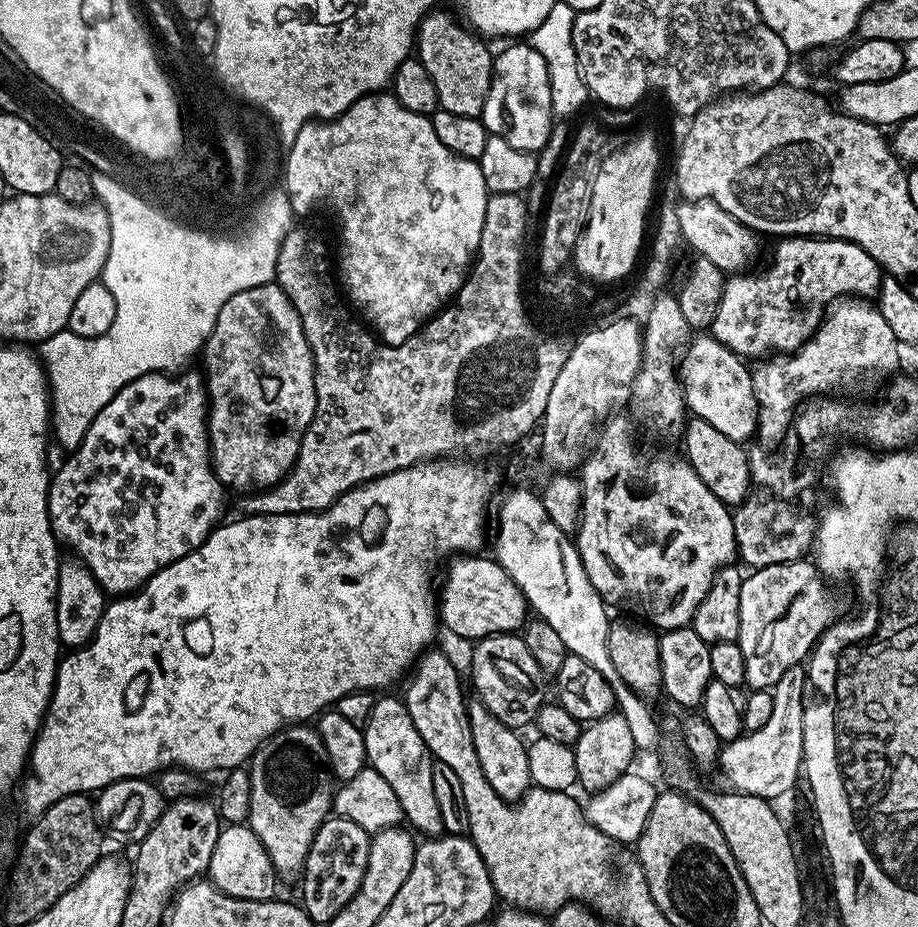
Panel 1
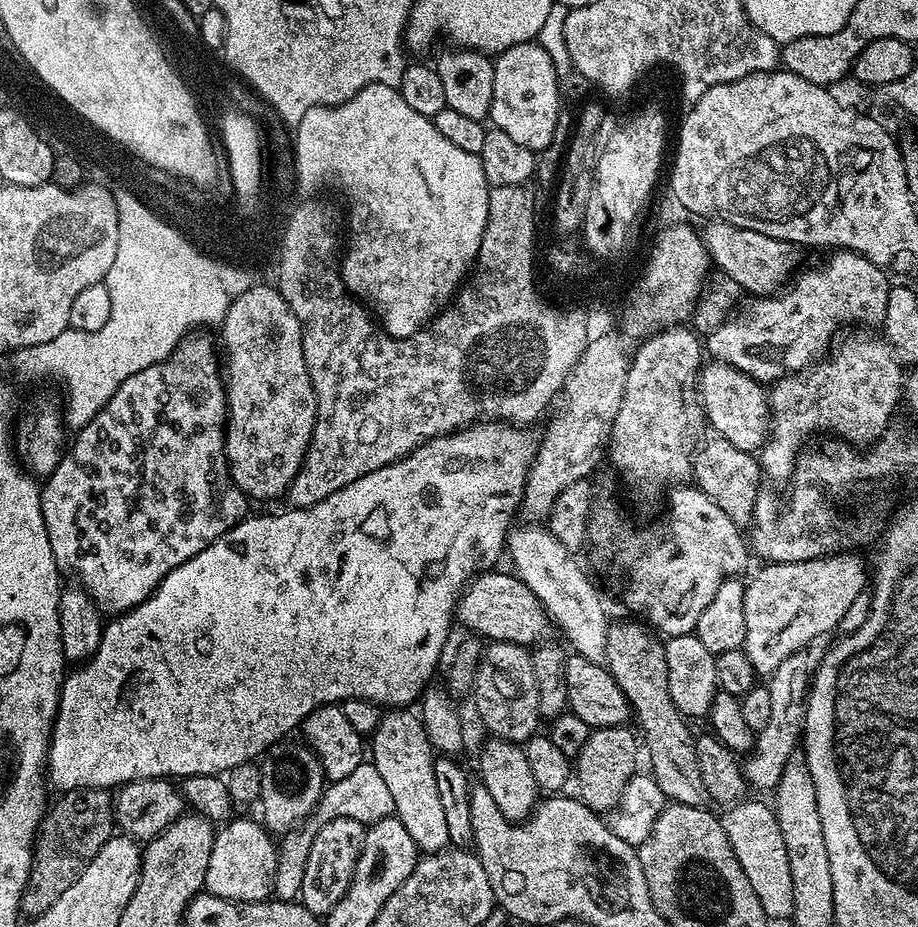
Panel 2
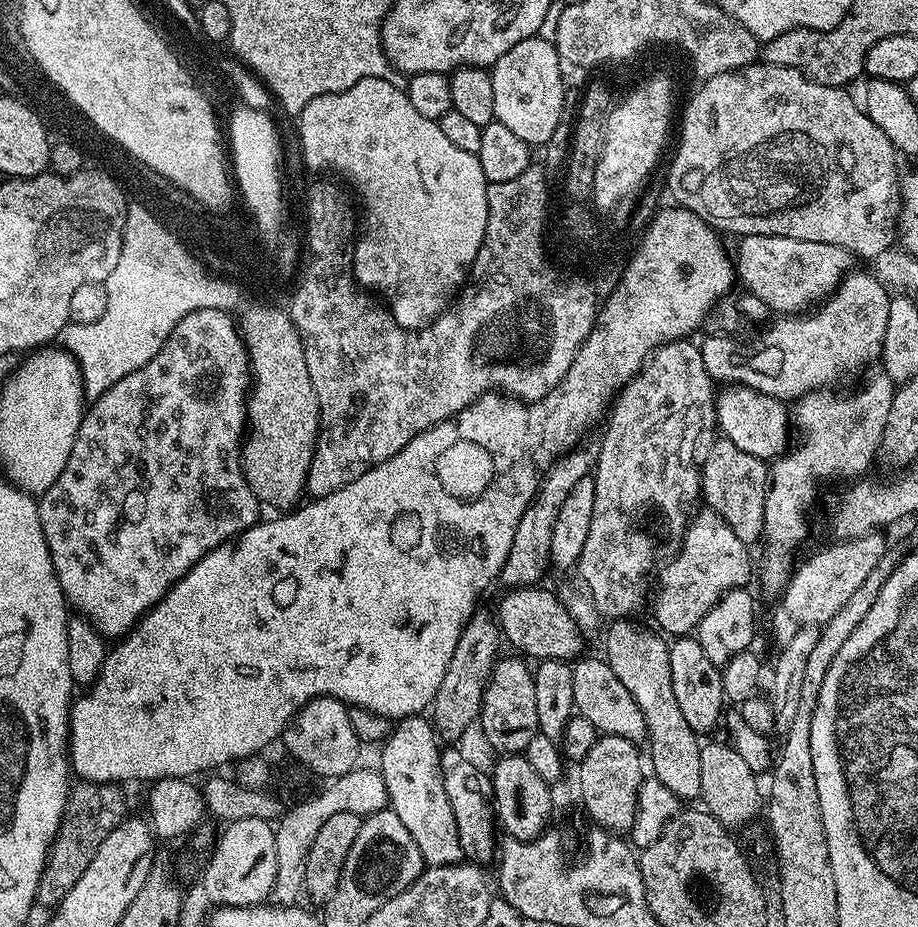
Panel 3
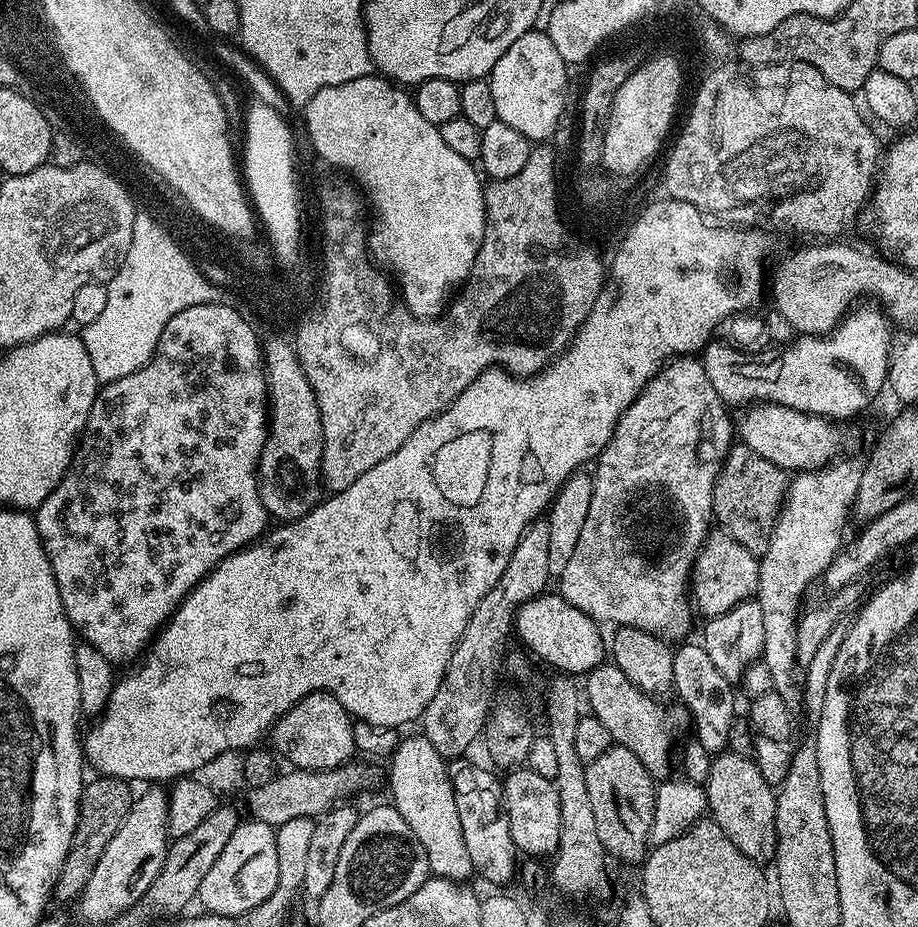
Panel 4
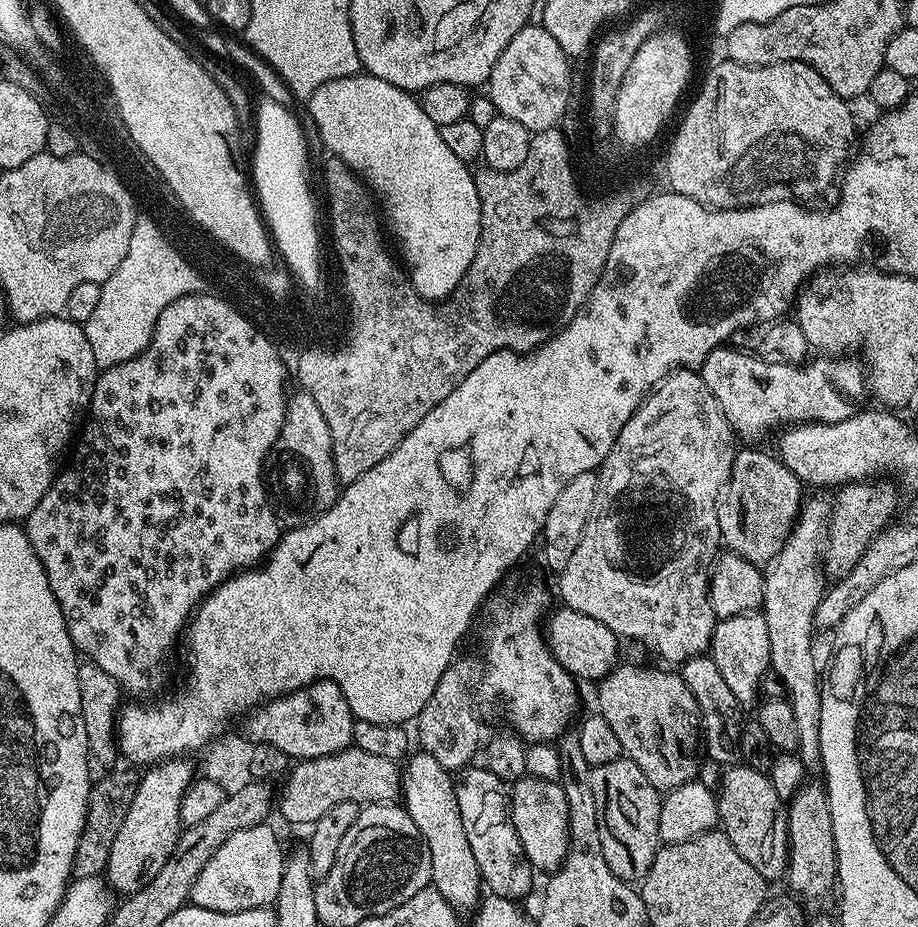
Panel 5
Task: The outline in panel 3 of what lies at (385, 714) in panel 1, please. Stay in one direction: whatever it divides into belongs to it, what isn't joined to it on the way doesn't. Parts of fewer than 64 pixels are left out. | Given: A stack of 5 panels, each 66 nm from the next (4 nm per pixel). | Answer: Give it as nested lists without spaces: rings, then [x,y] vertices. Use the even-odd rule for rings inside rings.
[[[421,714],[395,721],[378,751],[378,771],[386,782],[390,810],[398,814],[398,818],[402,818],[402,826],[410,830],[410,838],[414,838],[425,865],[437,868],[461,863],[464,851],[458,842],[458,826],[454,823],[454,812],[450,810],[450,798],[446,798],[446,786],[442,778],[442,744],[431,719]]]

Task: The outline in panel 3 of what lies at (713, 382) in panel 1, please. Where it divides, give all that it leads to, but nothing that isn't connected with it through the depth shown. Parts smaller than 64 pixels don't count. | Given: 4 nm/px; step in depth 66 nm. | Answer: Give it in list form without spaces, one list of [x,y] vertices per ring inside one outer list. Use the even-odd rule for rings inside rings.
[[[728,386],[723,391],[716,398],[716,423],[723,439],[734,442],[738,450],[746,450],[746,454],[754,454],[754,458],[765,462],[771,462],[789,451],[790,408],[785,401],[753,388]]]

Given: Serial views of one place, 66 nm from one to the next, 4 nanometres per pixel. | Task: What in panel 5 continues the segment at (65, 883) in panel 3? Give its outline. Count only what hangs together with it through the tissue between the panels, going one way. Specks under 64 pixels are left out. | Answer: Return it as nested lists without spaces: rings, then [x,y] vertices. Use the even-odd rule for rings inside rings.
[[[116,766],[105,771],[108,773],[92,785],[92,792],[88,795],[86,822],[72,863],[72,875],[75,879],[100,876],[107,869],[110,846],[114,846],[114,838],[118,838],[118,830],[122,830],[122,822],[126,822],[126,810],[130,810],[130,802],[134,802],[140,776],[132,773],[135,771],[131,767],[120,767]]]

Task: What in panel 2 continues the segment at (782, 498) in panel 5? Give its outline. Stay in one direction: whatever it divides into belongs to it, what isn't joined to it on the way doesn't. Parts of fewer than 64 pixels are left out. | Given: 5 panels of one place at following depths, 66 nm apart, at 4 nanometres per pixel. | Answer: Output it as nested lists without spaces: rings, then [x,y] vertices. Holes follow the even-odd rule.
[[[719,438],[711,439],[705,439],[692,457],[692,476],[695,487],[703,490],[712,499],[714,506],[718,506],[718,510],[726,513],[726,518],[730,518],[741,526],[751,525],[754,506],[761,499],[760,461],[753,453],[738,450],[738,446],[730,446],[730,442]]]

